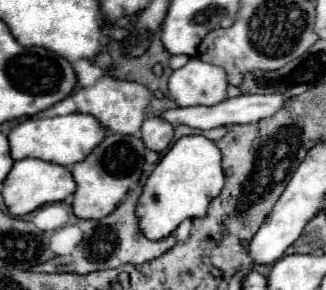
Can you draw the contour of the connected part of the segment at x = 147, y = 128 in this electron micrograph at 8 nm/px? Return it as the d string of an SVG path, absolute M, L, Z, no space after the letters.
M150 116L142 124L142 140L148 150L164 152L174 138L174 126L160 116Z

